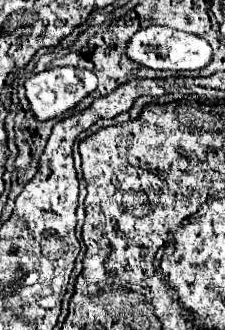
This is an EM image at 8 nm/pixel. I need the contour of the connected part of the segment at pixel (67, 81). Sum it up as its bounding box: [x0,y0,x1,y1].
[25,66,97,120]

